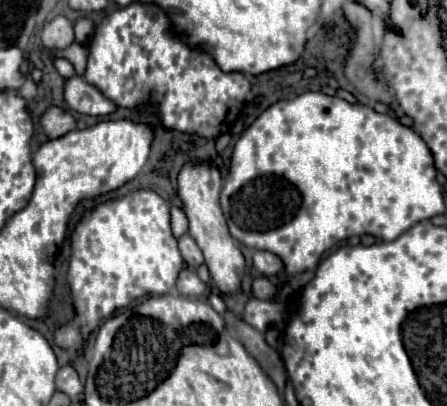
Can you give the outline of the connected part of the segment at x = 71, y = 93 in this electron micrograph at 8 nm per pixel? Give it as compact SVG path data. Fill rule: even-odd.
M79 75L65 83L65 101L73 111L93 117L105 117L117 109L113 101L109 101L97 87L85 83Z

